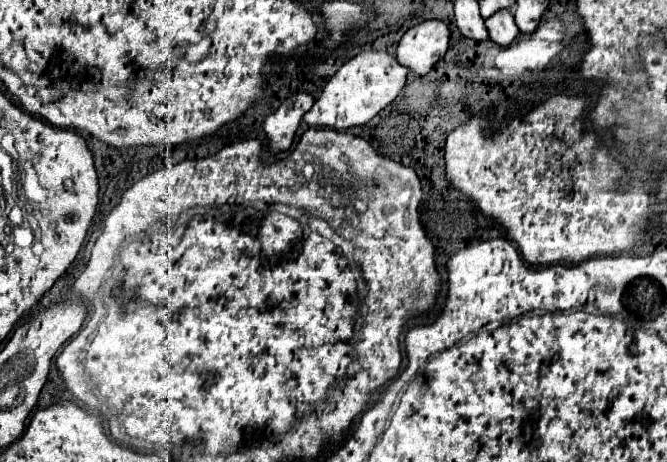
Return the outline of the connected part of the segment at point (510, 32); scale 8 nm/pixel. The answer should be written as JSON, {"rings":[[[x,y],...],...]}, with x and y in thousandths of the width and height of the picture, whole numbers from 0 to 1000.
{"rings":[[[759,22],[759,30],[741,30],[741,39],[732,39],[729,65],[732,65],[732,82],[753,104],[765,100],[780,74],[765,22]]]}

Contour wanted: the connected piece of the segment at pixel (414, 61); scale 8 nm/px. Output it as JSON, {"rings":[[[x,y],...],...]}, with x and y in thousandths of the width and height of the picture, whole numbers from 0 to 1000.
{"rings":[[[639,43],[615,61],[594,108],[594,126],[621,165],[639,165],[669,117],[675,69],[663,43]]]}

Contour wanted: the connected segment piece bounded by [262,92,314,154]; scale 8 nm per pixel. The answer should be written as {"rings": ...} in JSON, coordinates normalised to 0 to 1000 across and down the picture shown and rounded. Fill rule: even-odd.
{"rings":[[[450,199],[429,212],[414,242],[396,255],[393,281],[402,299],[402,325],[408,333],[429,329],[438,316],[438,303],[453,264],[453,251],[468,234],[468,225],[471,225],[471,212],[459,199]]]}

